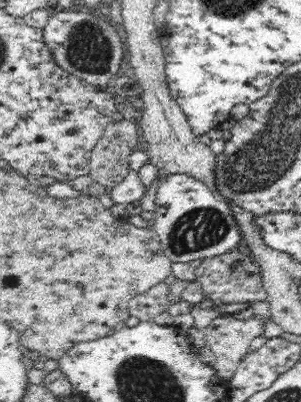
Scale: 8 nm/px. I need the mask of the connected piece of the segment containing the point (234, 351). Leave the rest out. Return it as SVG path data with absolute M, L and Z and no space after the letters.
M221 315L211 320L203 330L206 344L216 357L213 367L221 379L227 381L233 377L253 339L263 335L267 320L257 316L235 319Z

